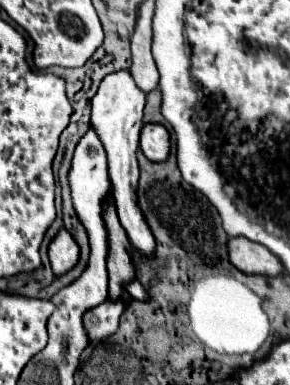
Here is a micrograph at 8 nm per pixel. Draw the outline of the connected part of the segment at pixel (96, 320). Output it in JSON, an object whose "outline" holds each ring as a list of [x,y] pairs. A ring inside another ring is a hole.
{"outline":[[[107,300],[91,310],[87,310],[87,314],[83,316],[87,334],[91,340],[101,340],[109,334],[113,334],[113,330],[117,330],[119,326],[119,318],[125,310],[123,300]]]}

